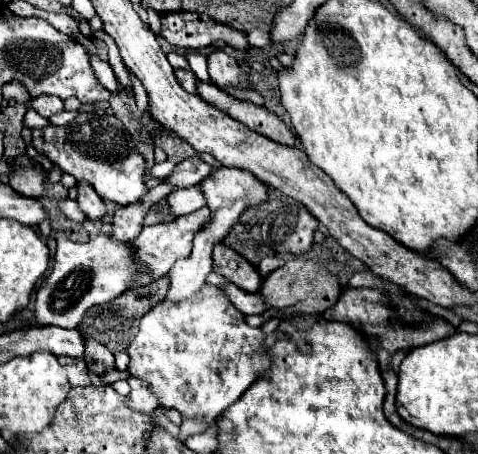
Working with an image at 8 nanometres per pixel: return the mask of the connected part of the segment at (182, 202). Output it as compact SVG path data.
M199 185L173 191L173 193L169 195L167 203L169 203L169 209L171 209L175 215L187 215L187 213L197 211L197 209L201 209L201 207L207 205L205 195L203 195L203 191L201 191Z

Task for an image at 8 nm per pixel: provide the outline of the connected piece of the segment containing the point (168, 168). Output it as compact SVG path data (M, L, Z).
M165 161L165 163L157 163L157 165L153 165L153 169L151 169L151 175L153 177L157 177L157 179L165 179L165 177L169 177L171 175L171 171L175 169L175 163L173 161Z

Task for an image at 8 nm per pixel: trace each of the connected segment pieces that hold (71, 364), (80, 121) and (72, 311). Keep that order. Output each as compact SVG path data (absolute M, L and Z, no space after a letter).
M59 357L59 363L67 369L67 375L69 375L69 383L71 383L71 387L91 385L91 377L89 377L89 369L87 369L85 361L71 359L71 357Z
M81 113L75 117L69 125L55 127L47 125L43 129L33 129L33 145L39 153L49 157L55 165L59 165L65 173L71 173L77 181L89 181L101 199L119 203L119 205L131 205L143 199L147 195L145 187L145 157L137 151L135 137L123 129L123 123L113 115L95 115L95 113Z
M57 231L55 239L57 251L53 271L37 291L35 325L75 329L89 307L117 299L119 295L129 291L135 285L137 277L143 273L145 265L135 257L133 243L117 241L109 235L99 235L87 243L75 243L69 241L63 231Z

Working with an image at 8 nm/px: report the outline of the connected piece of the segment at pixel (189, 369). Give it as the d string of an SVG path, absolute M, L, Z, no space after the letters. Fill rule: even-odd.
M207 285L199 295L195 295L195 299L187 299L183 303L161 301L141 319L139 333L127 349L131 357L127 371L151 385L161 399L161 407L177 409L183 417L203 417L211 423L271 367L271 355L263 343L263 329L249 327L245 323L245 315L229 301L227 293L219 287Z

